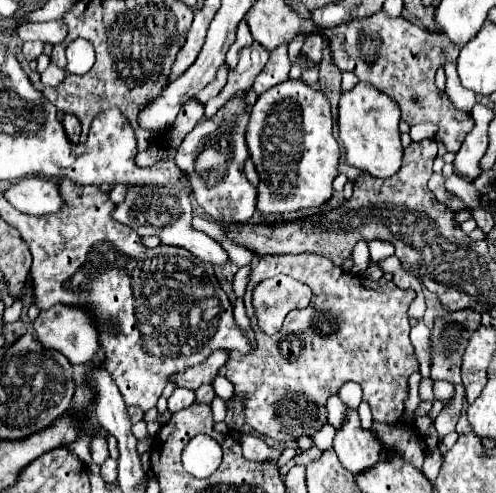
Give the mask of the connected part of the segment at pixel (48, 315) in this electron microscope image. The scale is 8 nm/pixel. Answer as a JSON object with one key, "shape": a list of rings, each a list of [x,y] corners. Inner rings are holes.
{"shape":[[[53,306],[49,310],[43,310],[37,320],[35,320],[35,330],[39,336],[39,342],[47,348],[59,350],[69,358],[71,364],[85,366],[85,362],[91,362],[93,356],[99,352],[99,340],[97,340],[97,330],[95,322],[85,314],[81,308],[71,308],[71,306]]]}

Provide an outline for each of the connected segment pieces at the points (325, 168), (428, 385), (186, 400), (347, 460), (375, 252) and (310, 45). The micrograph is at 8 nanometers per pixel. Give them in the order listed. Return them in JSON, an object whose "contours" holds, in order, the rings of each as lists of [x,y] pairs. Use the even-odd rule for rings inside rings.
{"contours":[[[[289,80],[261,94],[253,106],[253,118],[249,120],[249,130],[245,138],[247,138],[247,146],[253,156],[253,162],[257,166],[257,172],[261,176],[257,210],[261,210],[263,214],[291,212],[299,208],[319,206],[331,198],[331,192],[333,192],[331,184],[333,184],[333,178],[337,176],[339,144],[331,134],[331,110],[329,110],[329,100],[323,92],[313,90],[301,80]]],[[[430,377],[421,380],[419,386],[419,395],[423,401],[433,402],[435,400],[432,386],[433,380]]],[[[177,388],[169,398],[169,410],[177,412],[177,410],[183,410],[183,408],[189,408],[193,402],[195,402],[195,392],[193,390]]],[[[347,408],[345,420],[341,428],[335,432],[333,440],[335,454],[339,462],[351,472],[357,474],[357,470],[367,470],[369,466],[375,466],[385,458],[385,450],[381,450],[381,444],[369,430],[361,428],[359,414],[353,408]]],[[[371,240],[369,242],[369,252],[371,252],[371,260],[377,264],[379,260],[391,256],[395,250],[389,242],[383,242],[383,240]]],[[[311,32],[305,38],[305,44],[301,48],[301,54],[319,62],[321,60],[321,50],[323,50],[323,36],[319,32]]]]}

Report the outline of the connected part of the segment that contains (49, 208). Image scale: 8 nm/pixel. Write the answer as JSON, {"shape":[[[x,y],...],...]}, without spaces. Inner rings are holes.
{"shape":[[[39,176],[23,178],[17,184],[11,184],[3,192],[3,196],[19,212],[35,214],[35,216],[57,212],[61,206],[59,186],[53,184],[51,180],[39,178]]]}

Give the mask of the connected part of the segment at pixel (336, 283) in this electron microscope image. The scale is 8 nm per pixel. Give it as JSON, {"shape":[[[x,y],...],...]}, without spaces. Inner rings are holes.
{"shape":[[[303,253],[259,258],[243,296],[257,348],[249,356],[231,352],[229,362],[219,370],[221,376],[233,382],[235,392],[247,394],[243,404],[247,424],[281,442],[291,442],[299,434],[311,436],[327,420],[327,398],[337,394],[349,380],[361,384],[363,400],[371,406],[373,420],[395,422],[403,414],[403,402],[409,396],[407,380],[419,370],[409,340],[411,326],[407,316],[415,296],[415,290],[403,290],[385,278],[373,282],[365,276],[345,274],[325,256]],[[310,266],[313,266],[313,278],[310,278]],[[279,272],[308,286],[313,283],[309,286],[313,296],[307,308],[291,310],[281,330],[267,336],[255,324],[251,292],[257,282],[273,278]]]}

